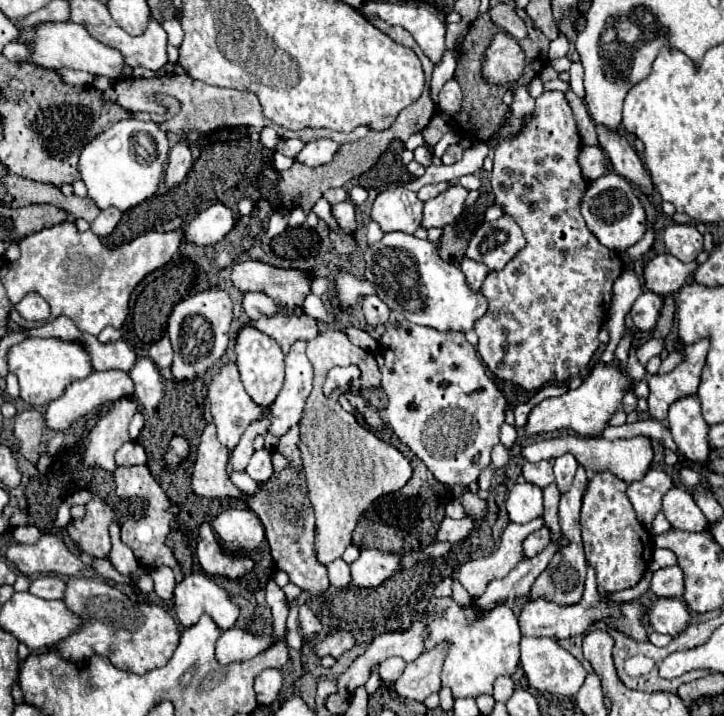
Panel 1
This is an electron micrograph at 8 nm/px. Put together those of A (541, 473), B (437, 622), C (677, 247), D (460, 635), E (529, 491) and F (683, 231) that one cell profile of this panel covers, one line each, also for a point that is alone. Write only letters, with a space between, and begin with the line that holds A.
A
B D
C F
E

